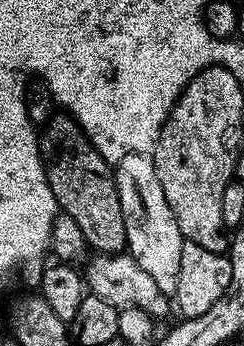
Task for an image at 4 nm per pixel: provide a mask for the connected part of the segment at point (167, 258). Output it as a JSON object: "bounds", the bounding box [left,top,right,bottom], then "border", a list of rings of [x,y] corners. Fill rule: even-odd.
{"bounds":[114,154,186,294],"border":[[[126,154],[114,168],[118,198],[122,202],[122,214],[126,222],[127,251],[154,278],[158,290],[172,294],[178,286],[178,265],[182,262],[182,246],[186,243],[178,230],[178,222],[162,194],[162,182],[158,182],[158,170],[151,155]]]}

